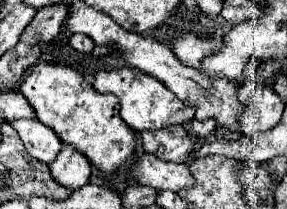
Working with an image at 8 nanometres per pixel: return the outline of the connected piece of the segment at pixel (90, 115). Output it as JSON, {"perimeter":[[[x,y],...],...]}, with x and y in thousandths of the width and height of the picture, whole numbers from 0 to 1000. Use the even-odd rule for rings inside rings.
{"perimeter":[[[132,297],[98,364],[84,373],[84,392],[70,402],[70,440],[91,459],[91,478],[105,488],[105,507],[125,526],[125,555],[146,593],[174,603],[216,679],[251,689],[258,708],[272,708],[293,746],[307,746],[307,766],[355,823],[397,823],[404,804],[418,804],[418,785],[432,785],[474,718],[474,651],[467,622],[446,612],[446,593],[432,593],[432,574],[411,545],[411,469],[397,450],[348,450],[321,421],[321,402],[307,402],[293,383],[293,364],[258,335],[244,306],[230,297]]]}

